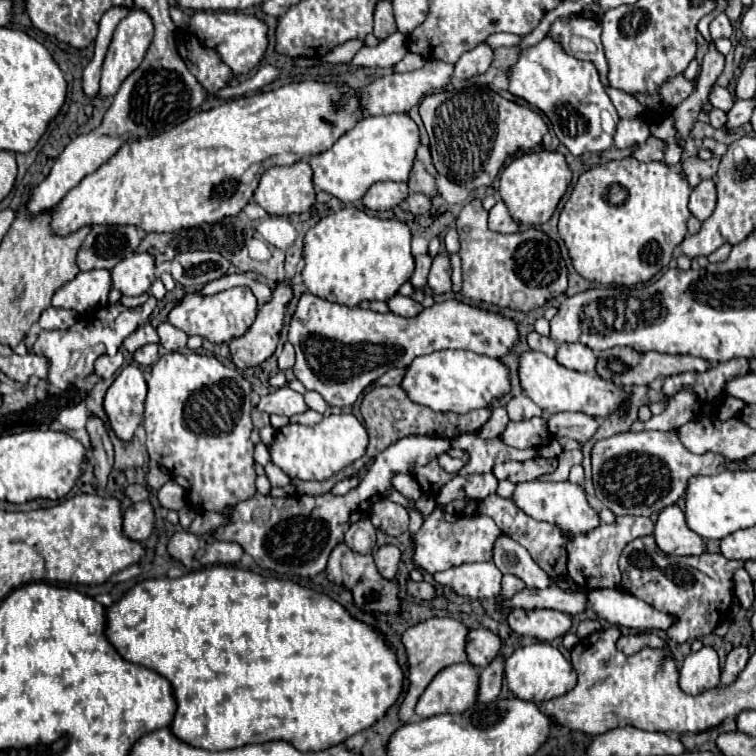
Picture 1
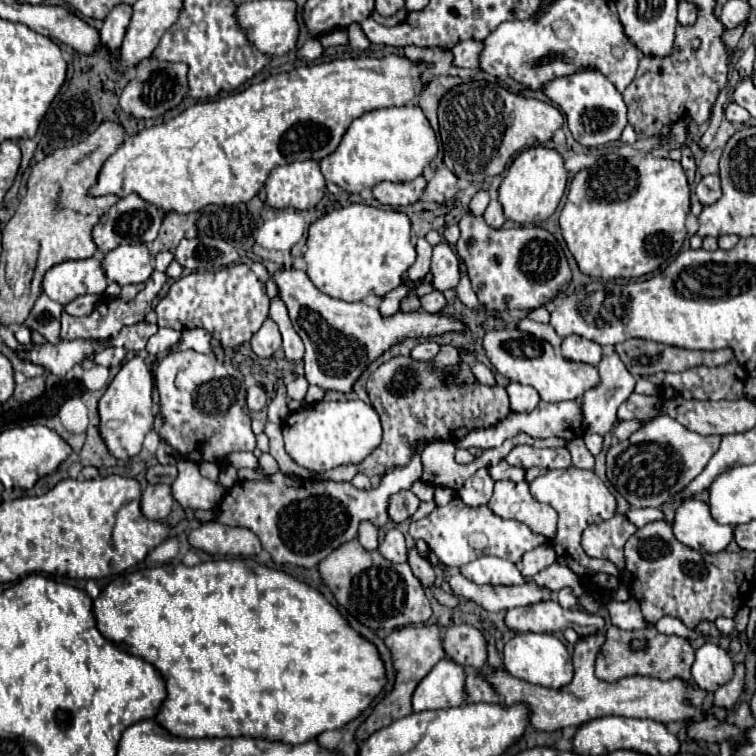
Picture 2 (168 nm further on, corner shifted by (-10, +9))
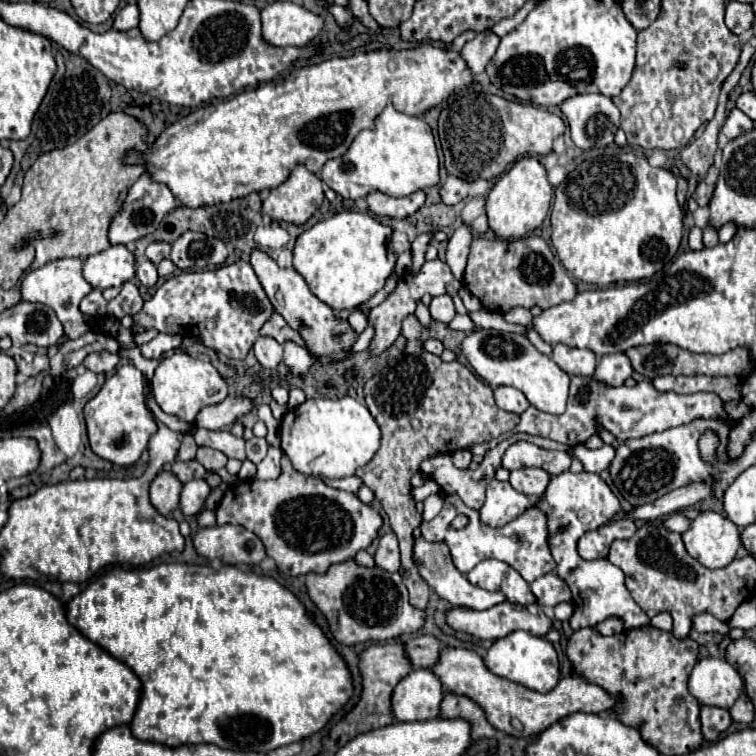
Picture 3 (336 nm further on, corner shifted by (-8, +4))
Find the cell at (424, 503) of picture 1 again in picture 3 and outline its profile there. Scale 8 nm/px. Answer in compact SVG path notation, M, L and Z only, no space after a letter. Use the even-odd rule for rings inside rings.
M409 315L403 321L403 333L407 337L405 355L399 357L397 367L383 367L365 383L367 409L375 417L383 437L375 457L365 467L357 469L355 475L375 493L389 515L391 529L401 547L399 573L409 589L409 601L413 607L425 609L431 589L413 561L413 529L419 527L423 519L409 495L409 481L419 471L425 457L431 457L433 453L455 453L459 449L469 449L473 443L497 439L501 433L515 429L519 415L499 409L493 389L475 377L463 363L445 363L441 357L425 353L419 343L419 327L417 315Z

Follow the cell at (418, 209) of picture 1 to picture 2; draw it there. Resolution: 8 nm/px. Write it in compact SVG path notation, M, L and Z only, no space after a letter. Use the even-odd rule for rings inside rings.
M437 168L433 180L425 188L425 194L431 202L445 202L451 200L457 190L457 176L447 168Z

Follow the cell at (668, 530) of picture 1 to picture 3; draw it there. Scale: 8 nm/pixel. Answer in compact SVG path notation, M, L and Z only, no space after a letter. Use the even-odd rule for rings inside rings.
M703 511L683 533L687 553L709 569L719 569L735 559L741 545L739 529L715 511Z

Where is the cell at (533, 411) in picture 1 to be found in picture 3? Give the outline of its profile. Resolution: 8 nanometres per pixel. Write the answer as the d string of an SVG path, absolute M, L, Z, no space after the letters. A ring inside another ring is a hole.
M497 387L495 389L495 401L501 409L517 413L517 415L521 415L529 407L527 397L515 387Z

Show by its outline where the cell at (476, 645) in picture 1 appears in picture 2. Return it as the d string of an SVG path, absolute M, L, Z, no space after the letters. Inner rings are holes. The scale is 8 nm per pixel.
M467 624L451 626L443 632L443 650L455 664L467 668L483 668L487 662L487 644L483 634Z

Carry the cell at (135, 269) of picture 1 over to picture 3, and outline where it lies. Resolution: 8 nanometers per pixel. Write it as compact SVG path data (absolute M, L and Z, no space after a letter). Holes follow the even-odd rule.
M111 245L85 259L83 275L95 289L121 287L135 277L135 255L125 245Z

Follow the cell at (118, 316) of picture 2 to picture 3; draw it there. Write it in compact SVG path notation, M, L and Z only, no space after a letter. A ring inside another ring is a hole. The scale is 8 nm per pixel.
M143 261L143 263L139 263L137 265L137 279L147 287L147 289L151 289L151 287L155 287L155 283L157 283L157 267L151 263L151 261Z

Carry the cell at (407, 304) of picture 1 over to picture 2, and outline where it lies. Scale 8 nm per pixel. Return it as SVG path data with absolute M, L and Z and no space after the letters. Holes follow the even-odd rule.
M433 290L431 294L421 298L421 310L425 310L425 312L439 314L445 306L447 306L447 300L445 300L445 296L439 290Z

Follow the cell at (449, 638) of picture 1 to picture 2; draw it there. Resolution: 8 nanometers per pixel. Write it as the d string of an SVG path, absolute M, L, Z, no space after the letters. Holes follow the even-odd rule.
M419 624L419 626L407 626L407 628L399 628L395 632L391 632L387 638L385 638L385 646L389 648L391 652L391 658L393 658L393 670L395 670L395 684L393 684L393 690L387 692L379 704L373 708L373 712L369 714L369 718L357 728L355 732L355 738L357 742L363 742L369 734L373 734L375 730L383 728L383 726L389 726L391 722L403 718L403 716L409 716L413 710L411 710L411 696L413 696L413 690L415 686L421 682L421 678L427 676L427 672L441 660L445 658L445 652L441 648L441 638L443 638L443 630L439 626L427 626L427 624Z

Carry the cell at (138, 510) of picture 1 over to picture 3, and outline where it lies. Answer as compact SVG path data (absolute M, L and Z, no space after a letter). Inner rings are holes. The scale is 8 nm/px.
M159 473L151 483L151 505L161 515L171 515L173 509L179 507L179 493L181 493L181 481L173 473Z

